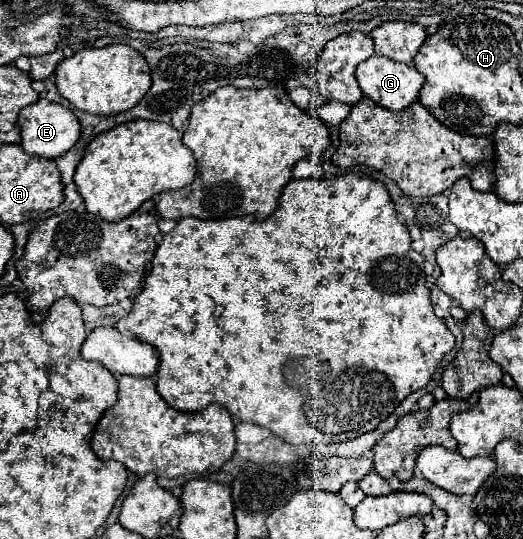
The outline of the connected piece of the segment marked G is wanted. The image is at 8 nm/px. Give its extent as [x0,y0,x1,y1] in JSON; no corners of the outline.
[356,55,424,111]

